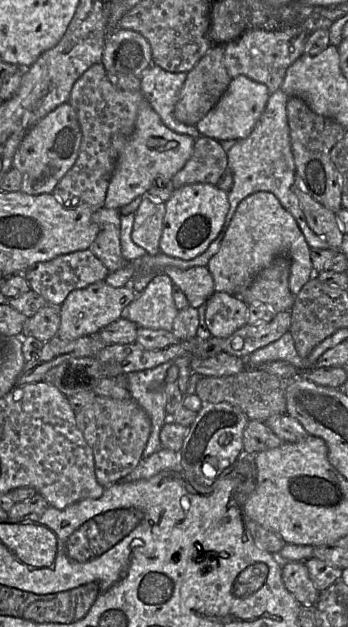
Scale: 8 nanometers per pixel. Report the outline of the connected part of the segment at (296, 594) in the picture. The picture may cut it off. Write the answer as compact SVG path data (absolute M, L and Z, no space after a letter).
M290 561L283 564L282 581L288 592L302 606L315 606L320 592L311 581L303 562Z

